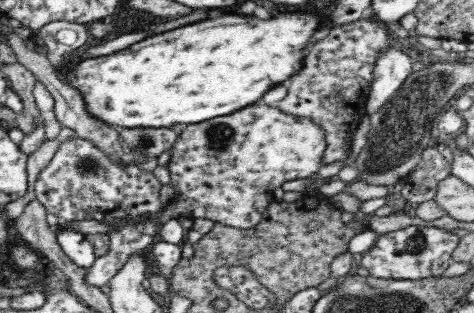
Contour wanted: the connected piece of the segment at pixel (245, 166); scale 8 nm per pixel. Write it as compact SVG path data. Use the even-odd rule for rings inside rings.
M275 106L266 107L248 107L248 109L240 109L238 113L234 115L228 115L228 117L214 117L210 121L202 121L202 123L196 123L196 125L186 125L186 129L177 135L176 141L172 144L170 151L170 159L167 163L167 169L170 175L169 185L174 189L173 199L170 200L165 206L162 206L158 211L145 215L145 221L155 221L155 223L162 224L165 221L180 220L182 217L190 219L208 219L208 221L214 221L215 224L222 224L228 227L234 227L236 229L250 229L263 219L264 211L268 211L270 203L275 201L274 190L278 187L282 187L284 183L288 181L294 181L294 179L304 179L304 177L312 177L316 174L321 167L322 156L324 153L325 141L321 129L312 123L309 119L303 119L303 117L292 117L286 115Z

